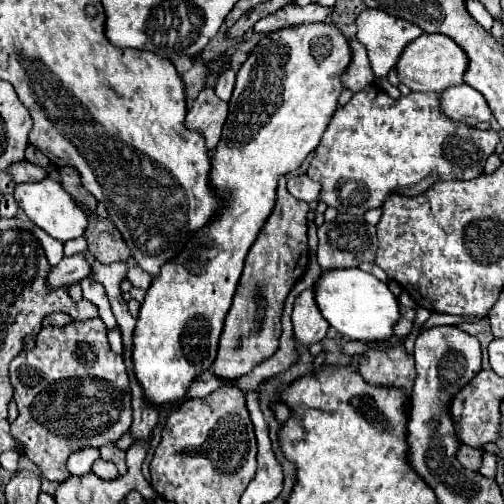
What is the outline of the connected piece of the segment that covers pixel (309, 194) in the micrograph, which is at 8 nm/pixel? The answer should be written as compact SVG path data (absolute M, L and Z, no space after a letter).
M307 174L289 178L287 188L299 200L317 200L319 198L319 192L321 192L321 184L315 182L315 180L311 180Z

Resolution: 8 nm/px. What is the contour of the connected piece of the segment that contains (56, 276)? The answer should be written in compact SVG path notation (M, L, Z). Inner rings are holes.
M73 254L73 256L65 256L59 266L55 266L49 274L49 286L51 288L59 288L59 286L71 286L75 282L79 282L81 278L89 276L89 260L87 256L81 254Z

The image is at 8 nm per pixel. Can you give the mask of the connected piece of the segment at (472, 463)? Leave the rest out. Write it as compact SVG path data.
M461 444L455 456L457 456L457 460L459 460L459 464L461 464L463 468L469 468L469 470L479 470L483 452L481 452L481 450L473 450L473 448L469 448L469 446Z

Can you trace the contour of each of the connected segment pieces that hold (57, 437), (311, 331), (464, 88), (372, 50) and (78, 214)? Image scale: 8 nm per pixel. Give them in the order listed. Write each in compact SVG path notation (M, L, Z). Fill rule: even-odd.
M101 318L73 320L61 328L45 326L35 346L11 362L9 376L19 408L11 436L19 442L23 456L35 462L41 476L51 482L67 478L65 462L71 452L117 442L131 426L129 376L123 356L109 348Z
M305 290L295 298L295 308L293 308L293 332L295 340L303 346L311 346L315 342L321 342L327 334L329 324L321 316L313 290Z
M465 82L449 86L449 90L443 90L439 94L439 104L441 112L449 120L457 120L467 126L475 126L479 122L487 122L493 118L491 108L485 102L483 94Z
M367 8L363 10L359 16L357 16L357 40L361 40L367 48L367 54L369 54L369 62L371 62L371 68L373 68L373 74L375 74L375 80L381 80L387 76L387 72L395 66L395 62L399 60L403 48L413 42L417 36L423 34L423 30L419 30L419 26L413 26L409 20L403 20L403 18L395 18L395 16L389 16L381 10L375 10L375 8Z
M45 178L39 184L17 184L13 194L15 194L17 204L31 218L31 222L35 222L41 230L45 230L55 240L67 242L67 240L83 236L85 226L87 226L87 216L83 214L83 210L75 204L75 200L55 180Z

